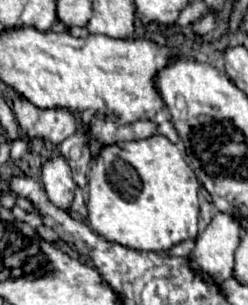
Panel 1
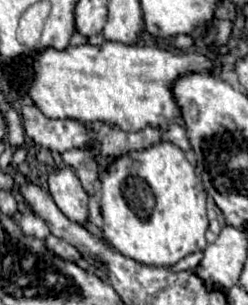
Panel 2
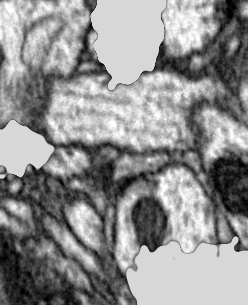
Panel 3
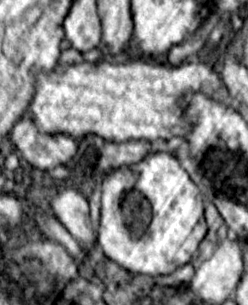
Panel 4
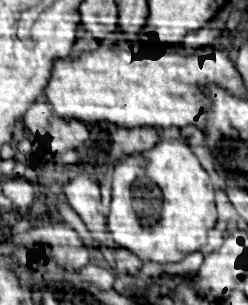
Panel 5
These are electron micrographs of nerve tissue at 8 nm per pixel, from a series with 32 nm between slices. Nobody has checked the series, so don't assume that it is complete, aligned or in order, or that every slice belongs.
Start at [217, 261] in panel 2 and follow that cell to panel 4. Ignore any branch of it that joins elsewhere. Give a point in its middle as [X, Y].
[215, 281]

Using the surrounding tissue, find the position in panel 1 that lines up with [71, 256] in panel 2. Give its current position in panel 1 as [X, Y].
[56, 243]

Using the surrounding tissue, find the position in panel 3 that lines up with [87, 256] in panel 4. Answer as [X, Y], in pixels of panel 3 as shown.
[102, 271]

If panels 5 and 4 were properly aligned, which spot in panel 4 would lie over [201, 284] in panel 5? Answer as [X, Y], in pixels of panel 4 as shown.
[192, 296]

